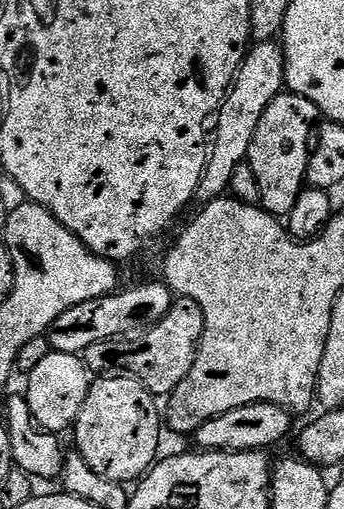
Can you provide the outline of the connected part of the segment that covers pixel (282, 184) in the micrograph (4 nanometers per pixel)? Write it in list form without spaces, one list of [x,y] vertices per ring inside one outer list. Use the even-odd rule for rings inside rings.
[[[290,91],[276,96],[271,106],[263,110],[263,118],[259,118],[259,126],[251,138],[247,163],[251,170],[255,170],[255,182],[259,182],[260,207],[270,216],[288,217],[299,194],[306,187],[305,175],[309,165],[311,137],[314,135],[318,120],[317,108],[311,102],[307,102],[307,98]]]

